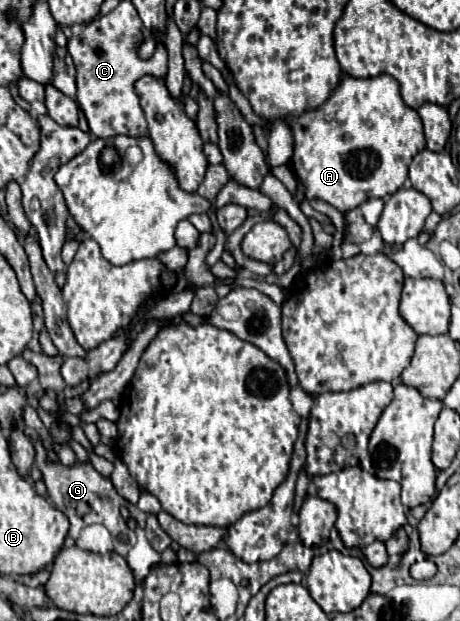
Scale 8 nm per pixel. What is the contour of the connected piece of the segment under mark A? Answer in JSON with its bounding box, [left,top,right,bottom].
[289,74,425,212]

